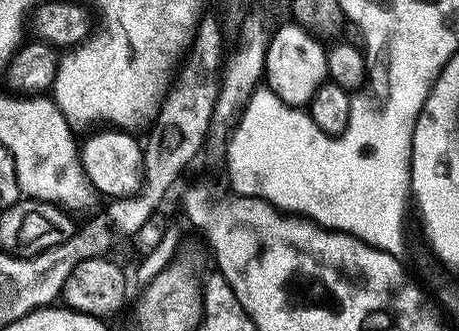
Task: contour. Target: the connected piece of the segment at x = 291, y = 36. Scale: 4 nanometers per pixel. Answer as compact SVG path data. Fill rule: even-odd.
M293 23L282 25L271 32L266 52L265 88L273 91L285 104L306 107L312 95L316 95L316 91L327 80L326 49L319 38Z

